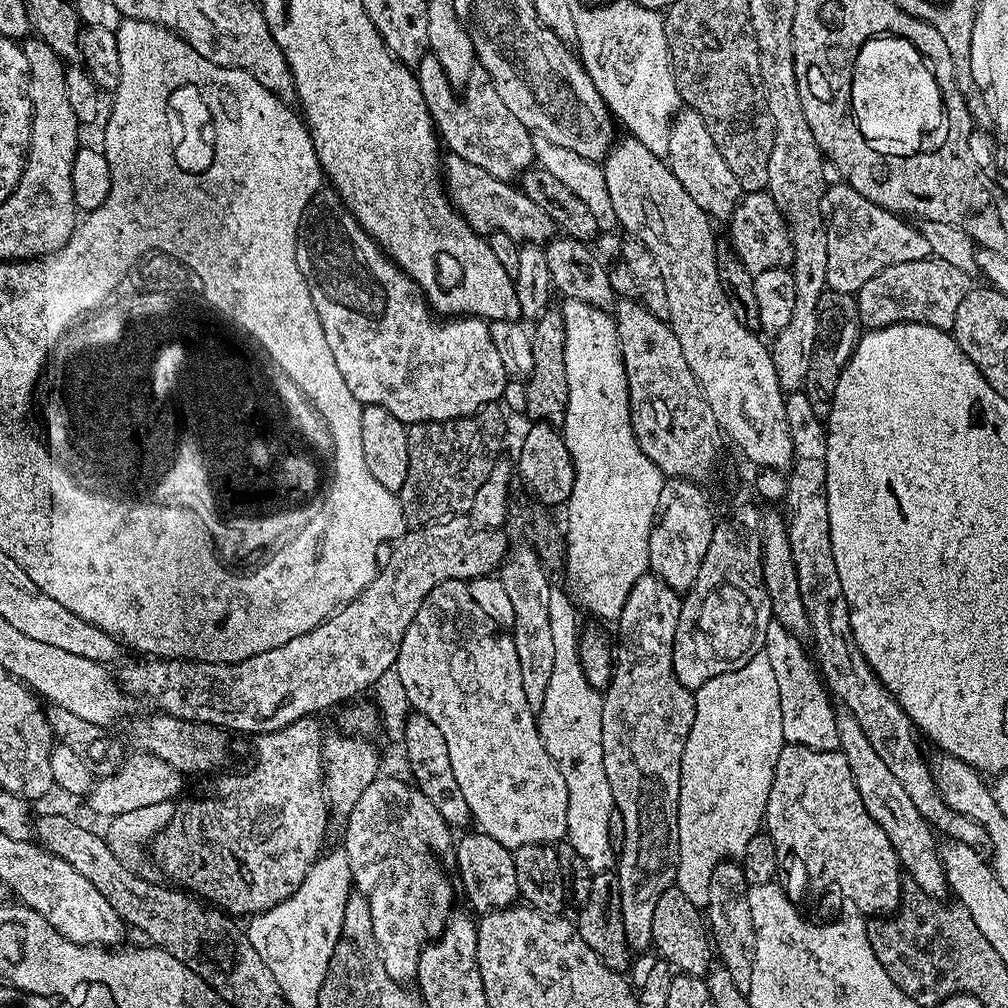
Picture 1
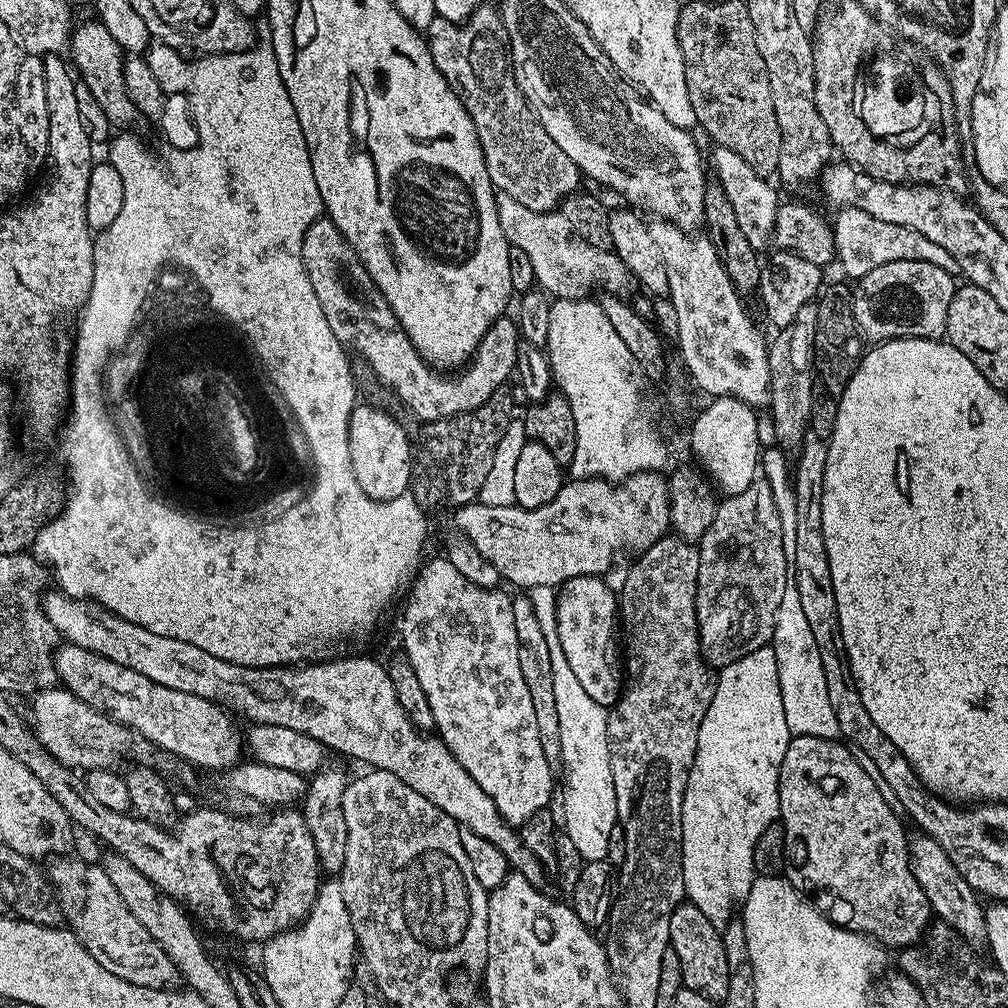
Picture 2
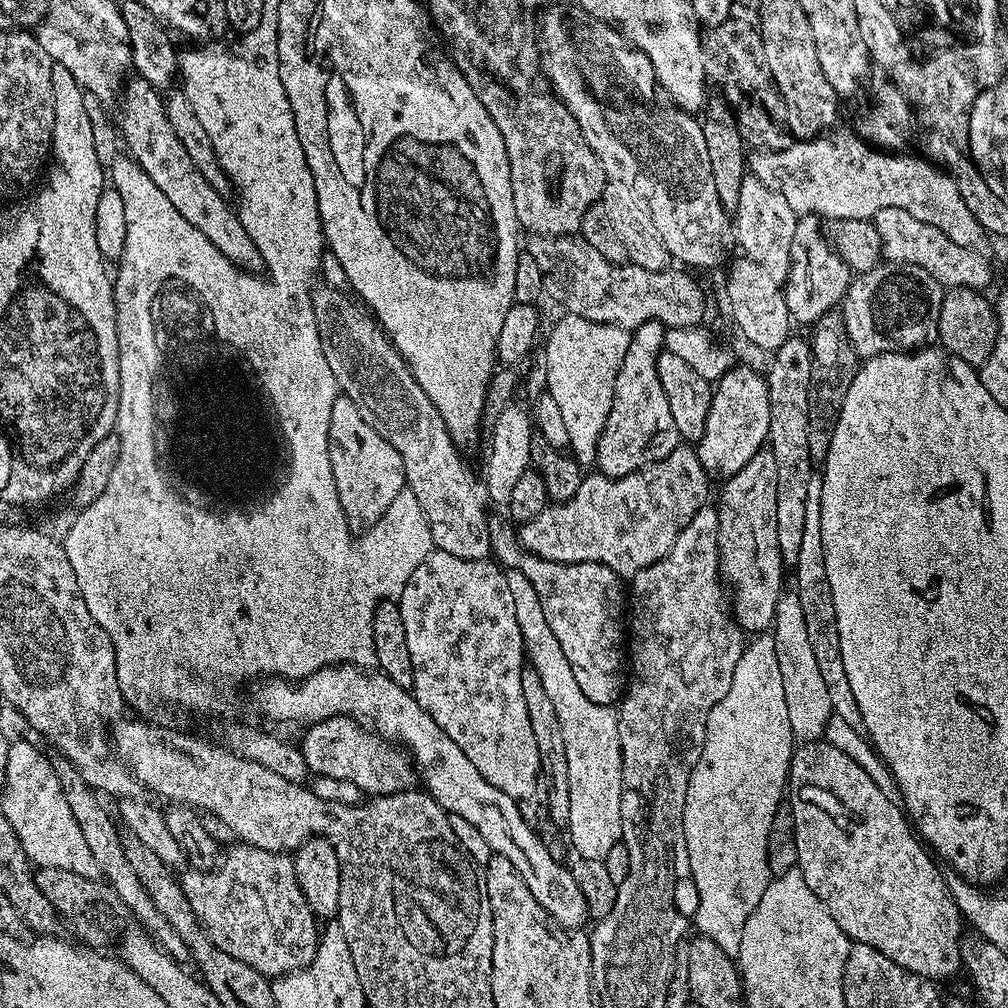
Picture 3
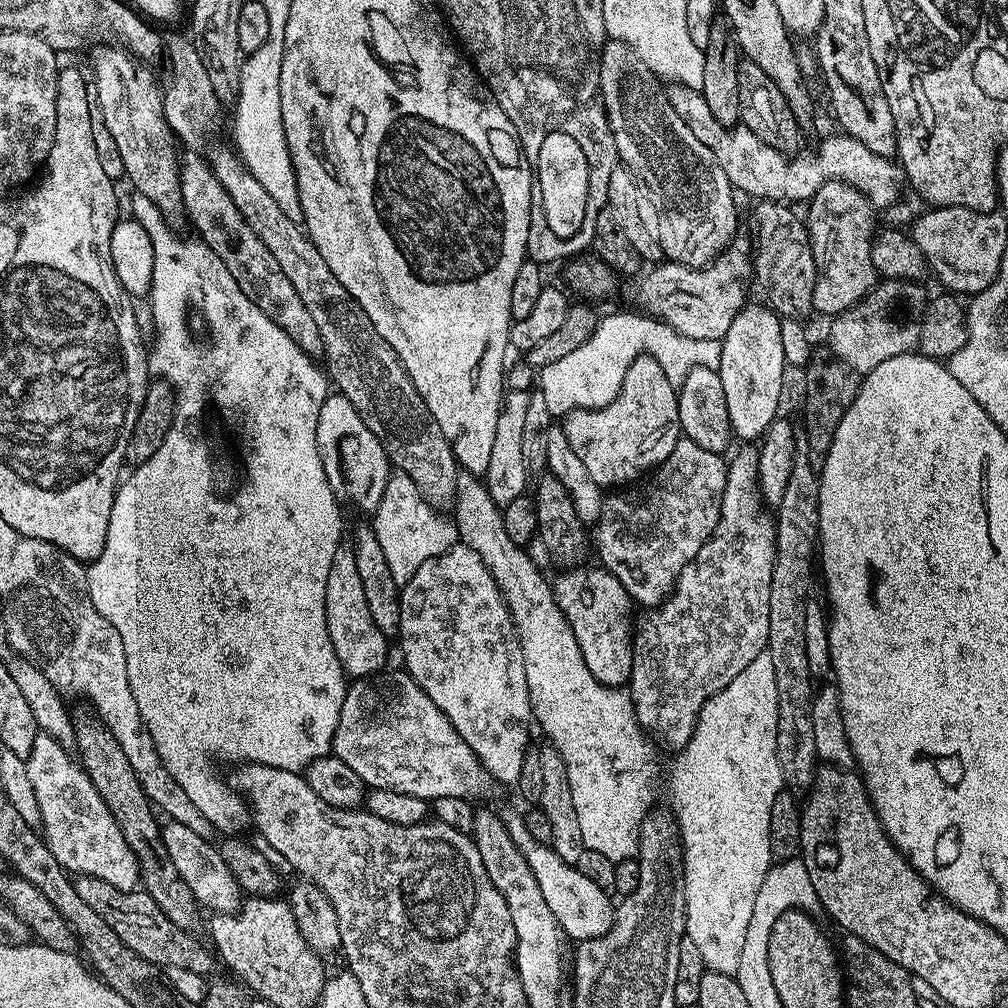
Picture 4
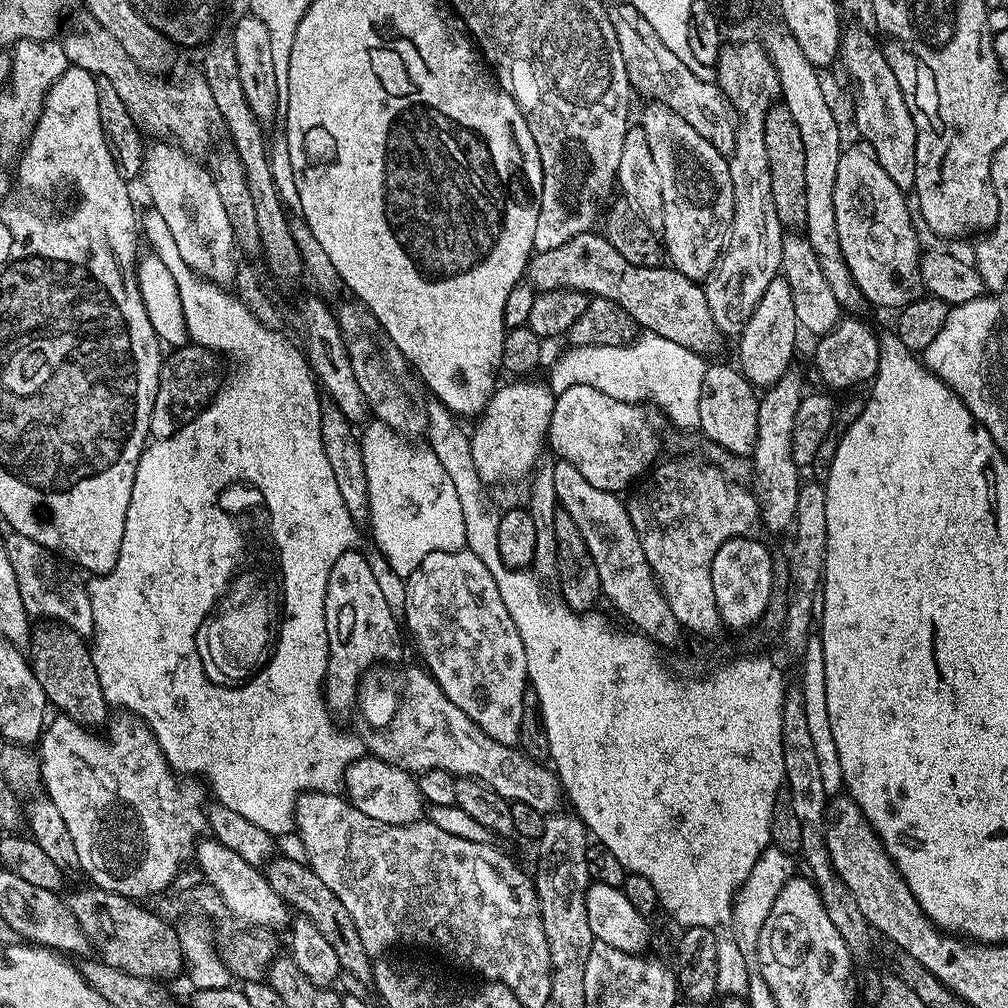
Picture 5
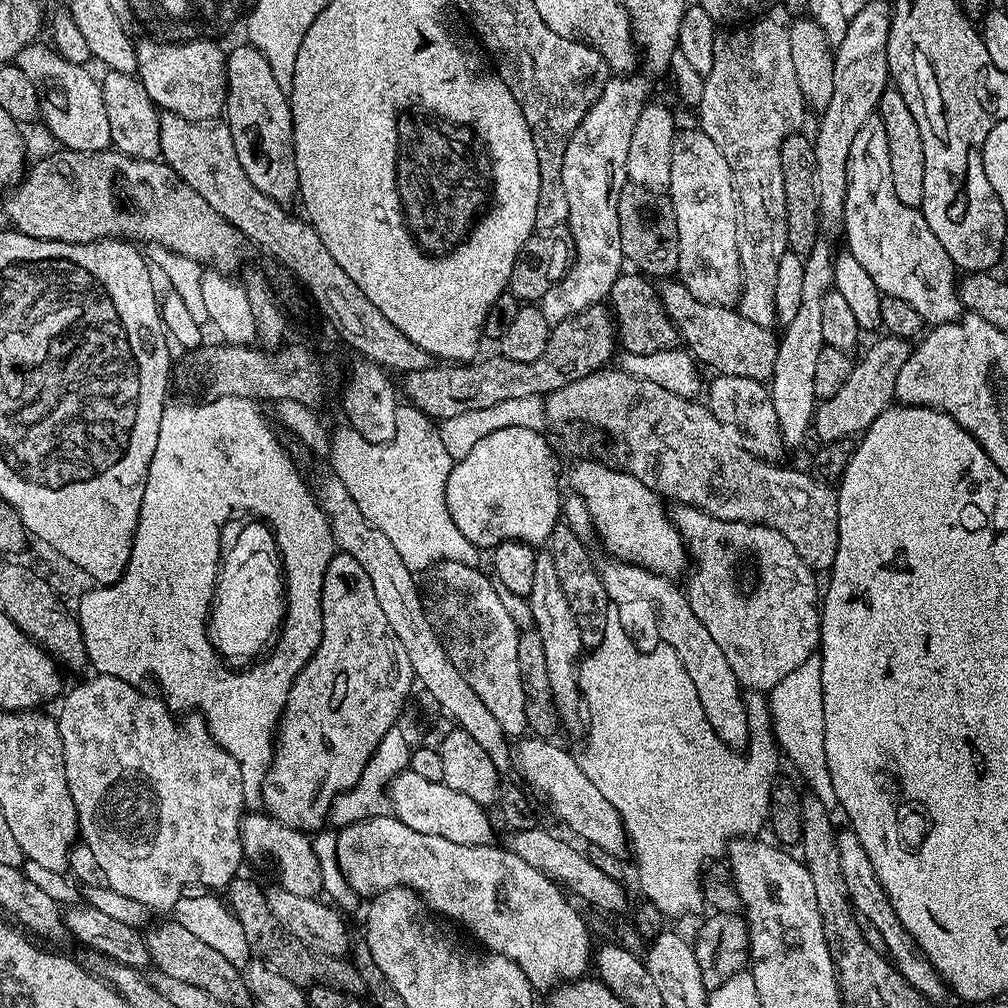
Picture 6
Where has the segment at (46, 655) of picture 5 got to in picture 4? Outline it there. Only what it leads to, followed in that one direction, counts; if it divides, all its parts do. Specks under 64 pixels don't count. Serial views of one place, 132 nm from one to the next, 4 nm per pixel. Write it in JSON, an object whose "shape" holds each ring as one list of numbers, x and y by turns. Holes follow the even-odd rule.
{"shape":[[91,711,88,712,82,713,81,716,77,715,74,720,76,725,75,751,78,753,79,763,88,773,100,797,106,802,110,814,114,814,122,830,122,838,126,838,130,850,134,850,136,866,140,873,140,884,144,891,154,898,154,902,157,903,166,918,181,927,182,930,195,933,196,927,200,924,202,908,197,903,194,894,191,893,190,887,178,874,177,867,170,860,166,846,163,845,162,824,160,820,156,821,157,813,154,811,154,805,142,790,122,746,118,746,112,731,101,722,99,716]]}

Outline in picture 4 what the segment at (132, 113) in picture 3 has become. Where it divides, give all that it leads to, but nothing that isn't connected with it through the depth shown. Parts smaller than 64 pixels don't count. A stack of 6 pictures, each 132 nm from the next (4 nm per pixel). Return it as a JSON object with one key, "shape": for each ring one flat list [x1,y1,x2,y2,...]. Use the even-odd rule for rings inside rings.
{"shape":[[188,150,179,157,179,161,184,211,187,219,192,219,193,226,200,231,197,232,199,239,203,240,206,246,210,246,210,250,214,250,218,258,222,258,222,266,226,266,226,270,234,274,234,282,242,286,242,294,246,294,250,302,257,304,267,316,288,329,296,344,303,352,308,353,309,357,323,357,322,338,319,337,318,328,314,326,309,311,294,290,294,284,286,278,277,259,270,254,262,239,246,224,230,194,212,173,207,159,199,151]]}

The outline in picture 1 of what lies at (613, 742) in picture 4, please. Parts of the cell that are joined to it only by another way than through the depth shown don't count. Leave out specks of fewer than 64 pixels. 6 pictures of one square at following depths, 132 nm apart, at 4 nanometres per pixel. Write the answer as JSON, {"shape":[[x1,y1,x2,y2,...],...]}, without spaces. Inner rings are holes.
{"shape":[[554,586,550,590,550,631,554,642,554,674,550,674,550,686,546,686,546,698,538,710,540,737,556,764,562,764,562,778,566,778,566,794,568,808,572,814,592,814,592,820,606,822,606,814,614,814,610,782,606,778,606,766,602,762,602,706,601,693,586,682,586,674,582,674,580,661,581,625,576,625,576,608,573,597]]}

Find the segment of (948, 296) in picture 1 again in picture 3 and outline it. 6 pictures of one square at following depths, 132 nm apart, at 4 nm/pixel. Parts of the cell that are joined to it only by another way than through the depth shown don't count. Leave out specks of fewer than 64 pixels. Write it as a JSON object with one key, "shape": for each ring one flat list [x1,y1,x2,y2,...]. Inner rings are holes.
{"shape":[[881,262,874,270,853,275,842,301,844,325,857,357,881,356,887,352,914,352,935,345,938,340,938,314,945,289,918,266]]}

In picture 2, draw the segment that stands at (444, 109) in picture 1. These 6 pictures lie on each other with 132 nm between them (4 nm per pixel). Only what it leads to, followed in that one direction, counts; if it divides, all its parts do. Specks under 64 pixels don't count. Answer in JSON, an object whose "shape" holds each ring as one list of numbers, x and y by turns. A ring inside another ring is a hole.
{"shape":[[487,6,477,8,461,25,436,15,426,30,428,49,440,73,458,89,474,122,492,187,530,210,550,212,581,187,582,173,566,150,546,134,524,100,512,74,505,41,488,29,497,27,497,16,497,9]]}

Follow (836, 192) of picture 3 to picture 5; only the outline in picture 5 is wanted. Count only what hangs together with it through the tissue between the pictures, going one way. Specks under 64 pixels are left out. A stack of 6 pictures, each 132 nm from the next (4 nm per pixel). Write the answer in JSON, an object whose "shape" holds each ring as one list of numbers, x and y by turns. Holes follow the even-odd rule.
{"shape":[[629,7,628,12,620,12,611,17,614,34,618,38,618,46,622,50,622,58,626,62,628,81,637,93,640,92,649,101,656,101,666,106,686,126,694,126,702,138,709,140,722,154,731,153,736,141,736,125,738,117,735,108,724,99,724,93,715,83,700,80,690,69,668,49,666,42,654,34,654,26,638,14,638,10]]}

